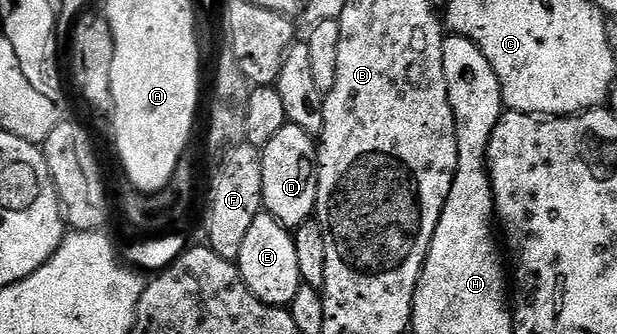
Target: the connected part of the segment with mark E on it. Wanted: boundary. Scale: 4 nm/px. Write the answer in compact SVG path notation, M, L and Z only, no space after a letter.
M262 213L255 217L251 230L247 232L247 241L243 241L243 249L239 249L239 257L235 260L238 271L241 272L243 281L259 301L263 301L269 307L288 308L292 304L295 293L303 285L299 273L299 253L295 253L294 232L285 227L277 218L268 213Z

